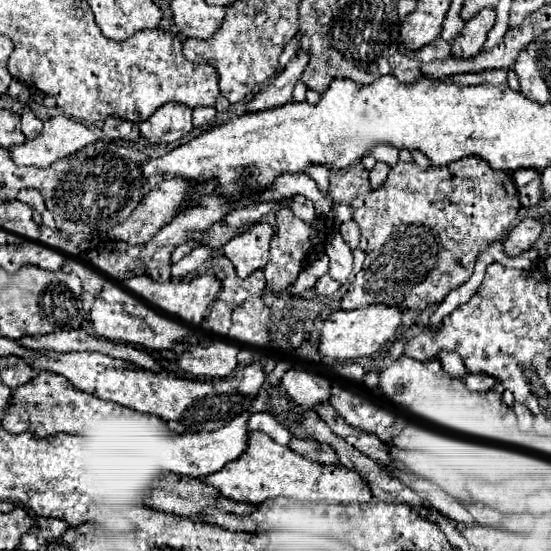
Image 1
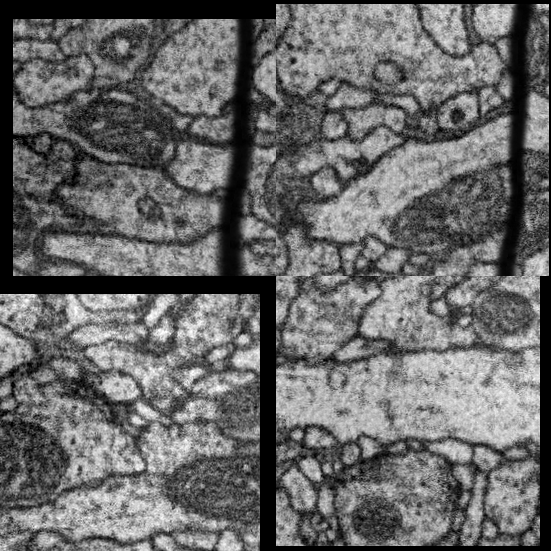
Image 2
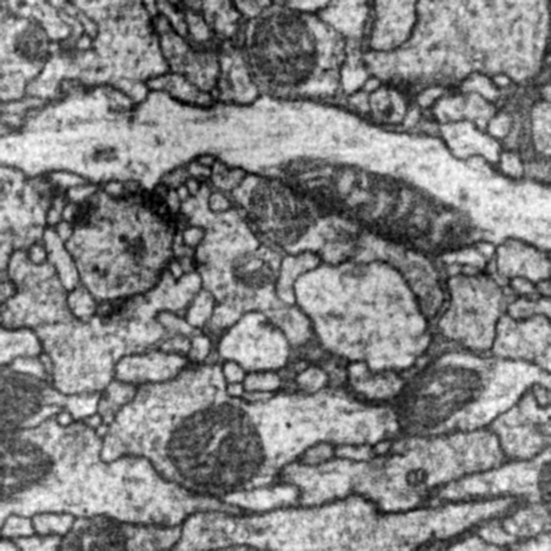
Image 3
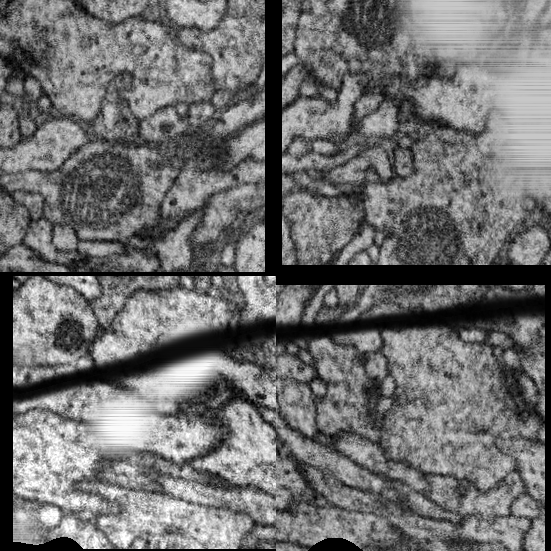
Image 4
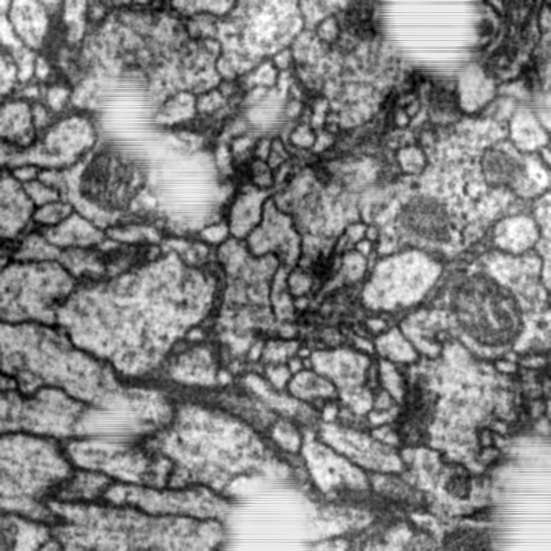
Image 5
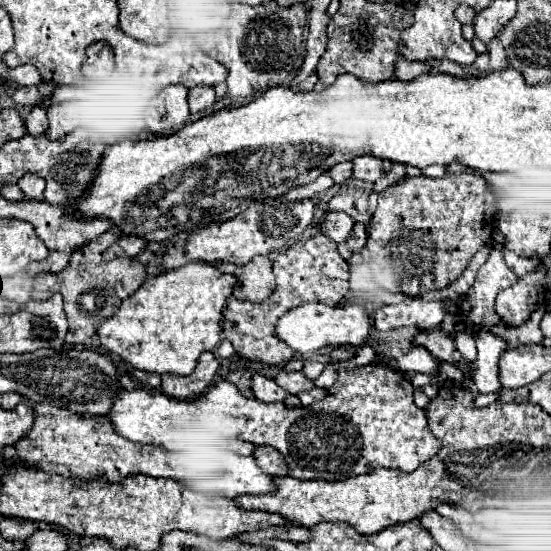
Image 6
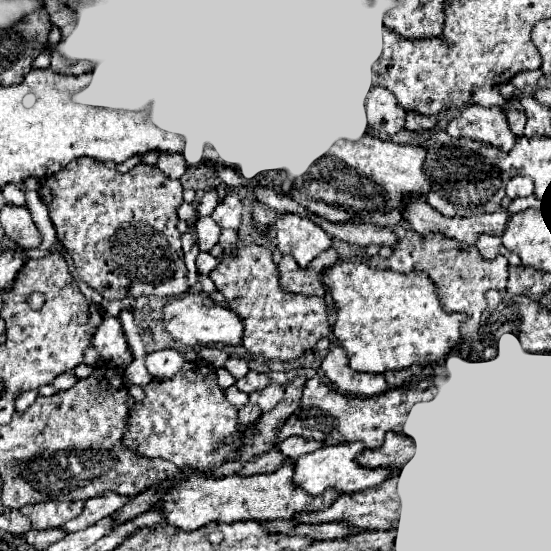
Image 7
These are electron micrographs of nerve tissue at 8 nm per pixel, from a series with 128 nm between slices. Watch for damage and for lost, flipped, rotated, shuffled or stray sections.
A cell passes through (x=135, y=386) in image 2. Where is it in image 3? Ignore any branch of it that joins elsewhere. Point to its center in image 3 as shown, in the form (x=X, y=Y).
(x=153, y=366)

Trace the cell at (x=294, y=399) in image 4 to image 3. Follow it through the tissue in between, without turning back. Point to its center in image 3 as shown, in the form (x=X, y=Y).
(x=311, y=379)

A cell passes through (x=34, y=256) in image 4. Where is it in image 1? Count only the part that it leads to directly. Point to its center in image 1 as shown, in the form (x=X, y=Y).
(x=11, y=257)

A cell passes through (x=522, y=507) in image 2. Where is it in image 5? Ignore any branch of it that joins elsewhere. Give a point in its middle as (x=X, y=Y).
(x=516, y=235)

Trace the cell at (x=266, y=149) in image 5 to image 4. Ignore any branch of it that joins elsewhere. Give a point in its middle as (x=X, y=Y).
(x=313, y=118)

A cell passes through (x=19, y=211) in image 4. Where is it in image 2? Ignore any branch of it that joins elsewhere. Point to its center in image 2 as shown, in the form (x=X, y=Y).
(x=308, y=256)

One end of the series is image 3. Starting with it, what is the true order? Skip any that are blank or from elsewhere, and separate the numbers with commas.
3, 2, 6, 7, 1, 4, 5

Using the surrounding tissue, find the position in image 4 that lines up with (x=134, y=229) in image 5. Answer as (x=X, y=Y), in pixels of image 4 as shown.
(x=127, y=245)

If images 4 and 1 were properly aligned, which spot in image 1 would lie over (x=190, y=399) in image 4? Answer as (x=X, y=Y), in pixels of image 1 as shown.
(x=189, y=418)

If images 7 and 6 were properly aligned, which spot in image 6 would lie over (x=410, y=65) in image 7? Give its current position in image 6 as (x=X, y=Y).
(x=140, y=65)

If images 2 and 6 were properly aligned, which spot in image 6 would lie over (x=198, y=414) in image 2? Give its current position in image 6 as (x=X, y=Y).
(x=504, y=396)

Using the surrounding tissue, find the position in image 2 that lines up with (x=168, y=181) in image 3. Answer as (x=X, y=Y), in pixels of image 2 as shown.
(x=344, y=450)

